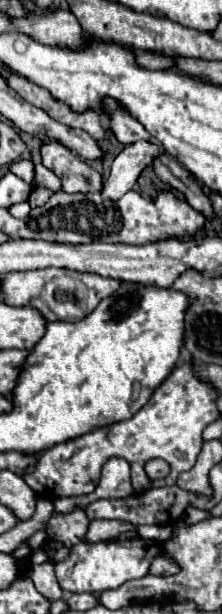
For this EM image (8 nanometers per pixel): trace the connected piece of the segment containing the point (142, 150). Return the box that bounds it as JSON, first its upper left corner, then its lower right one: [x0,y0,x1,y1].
[101,140,161,200]

